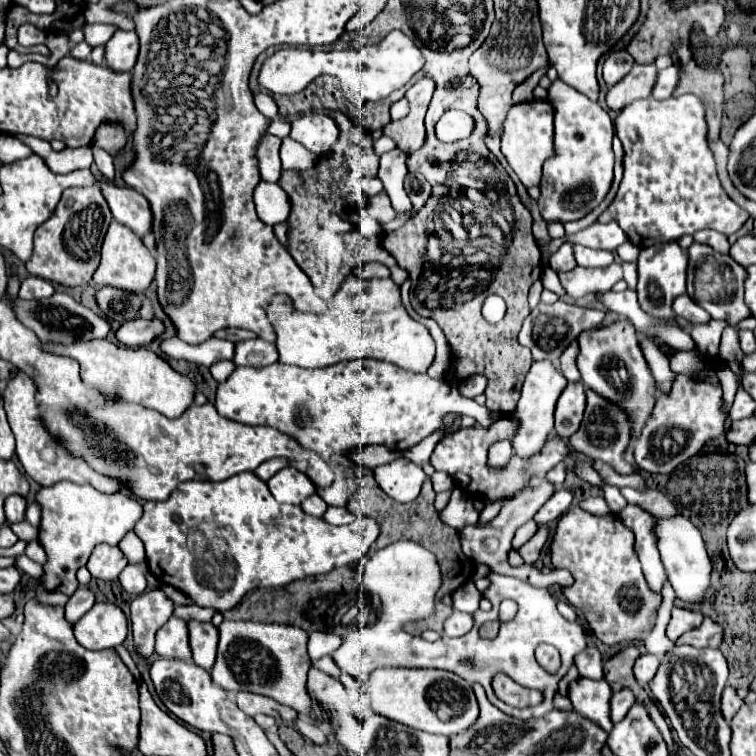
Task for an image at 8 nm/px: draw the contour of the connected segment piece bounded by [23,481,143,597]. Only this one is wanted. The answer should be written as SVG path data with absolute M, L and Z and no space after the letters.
M69 481L41 487L35 501L41 507L39 543L47 553L47 563L43 565L43 575L39 579L31 577L29 583L23 585L23 593L35 591L41 585L47 591L59 591L71 597L79 587L75 573L87 563L95 545L117 545L125 537L125 533L135 527L143 513L143 505L121 491L107 495L93 489L91 485L75 485Z

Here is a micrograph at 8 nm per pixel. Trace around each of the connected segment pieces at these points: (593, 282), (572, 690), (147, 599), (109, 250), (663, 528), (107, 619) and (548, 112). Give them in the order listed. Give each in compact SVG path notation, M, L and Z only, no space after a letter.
M613 261L613 265L597 268L576 266L569 272L558 273L560 283L567 293L607 293L613 289L617 281L623 279L621 261Z
M577 679L569 685L569 699L575 711L595 725L601 725L601 729L605 729L607 733L613 729L609 717L609 697L613 697L613 691L605 679Z
M149 589L131 601L131 629L139 657L149 659L155 653L155 633L173 615L173 607L161 589Z
M113 221L109 225L109 231L107 231L103 247L101 247L101 265L95 271L91 283L95 287L109 285L109 287L115 287L121 291L141 295L149 289L153 279L155 279L155 257L153 257L153 253L143 245L141 237L137 237L127 225Z
M673 515L673 517L657 517L657 525L653 525L653 535L657 537L657 549L661 555L661 563L665 565L667 577L683 601L697 603L703 599L705 589L709 585L709 575L711 575L711 559L705 551L703 539L699 529L685 519L683 515Z
M95 603L73 627L77 641L91 651L113 649L127 637L127 619L113 603Z
M548 100L525 101L515 103L505 121L503 121L503 135L501 135L501 153L505 155L509 167L517 173L521 183L529 189L539 183L541 179L541 165L547 157L553 155L554 110Z

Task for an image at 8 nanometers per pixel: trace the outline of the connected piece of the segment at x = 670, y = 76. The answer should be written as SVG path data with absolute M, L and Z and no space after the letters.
M667 67L667 69L661 69L657 73L657 81L655 81L655 87L653 87L653 97L655 99L669 99L673 89L677 85L677 67Z

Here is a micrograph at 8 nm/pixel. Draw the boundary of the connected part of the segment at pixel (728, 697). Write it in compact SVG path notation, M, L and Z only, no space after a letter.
M727 685L727 687L725 687L725 691L723 691L723 701L721 701L721 711L723 711L723 717L725 717L727 721L731 721L731 719L733 719L733 715L739 711L741 703L743 703L743 699L737 695L735 687Z

